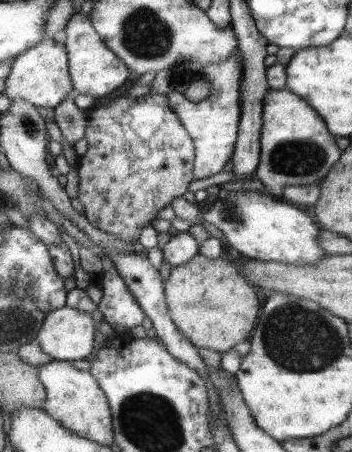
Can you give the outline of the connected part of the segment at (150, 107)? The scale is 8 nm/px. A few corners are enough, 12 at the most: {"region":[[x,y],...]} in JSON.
{"region":[[166,94],[89,111],[87,220],[138,241],[192,183]]}

